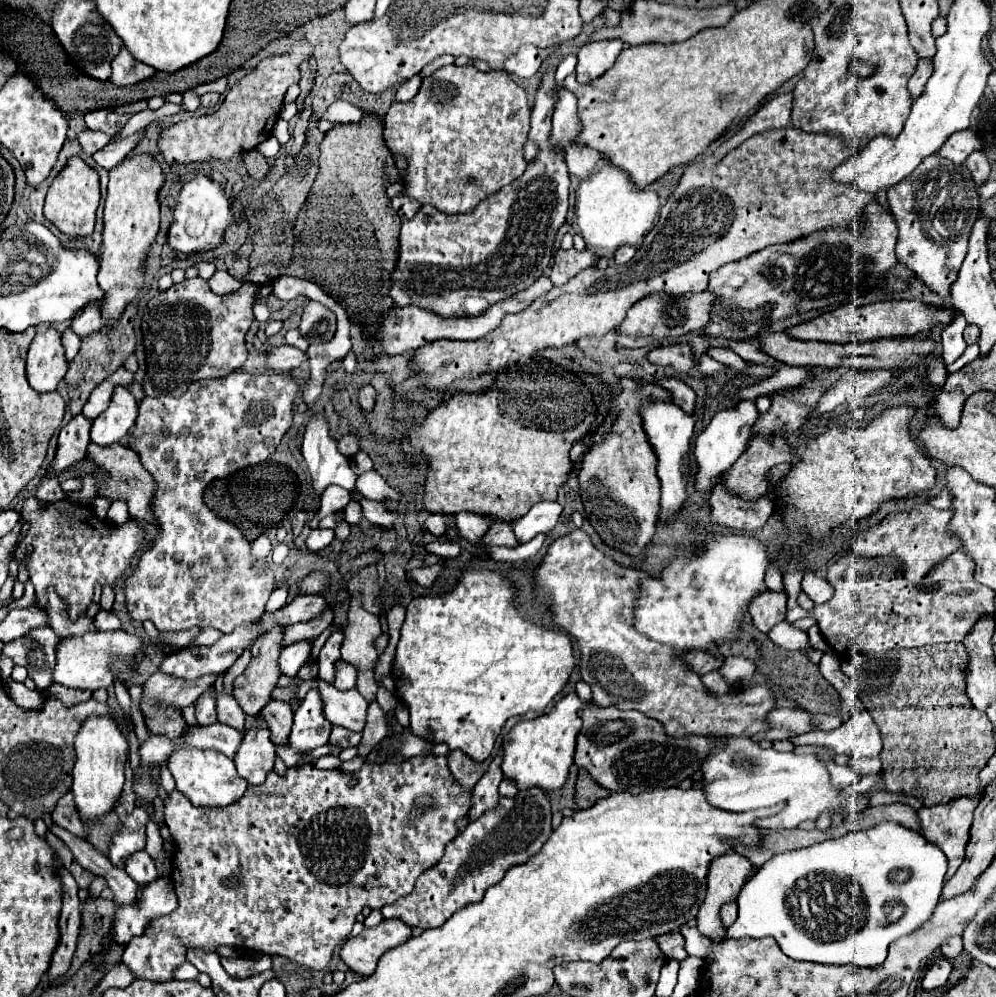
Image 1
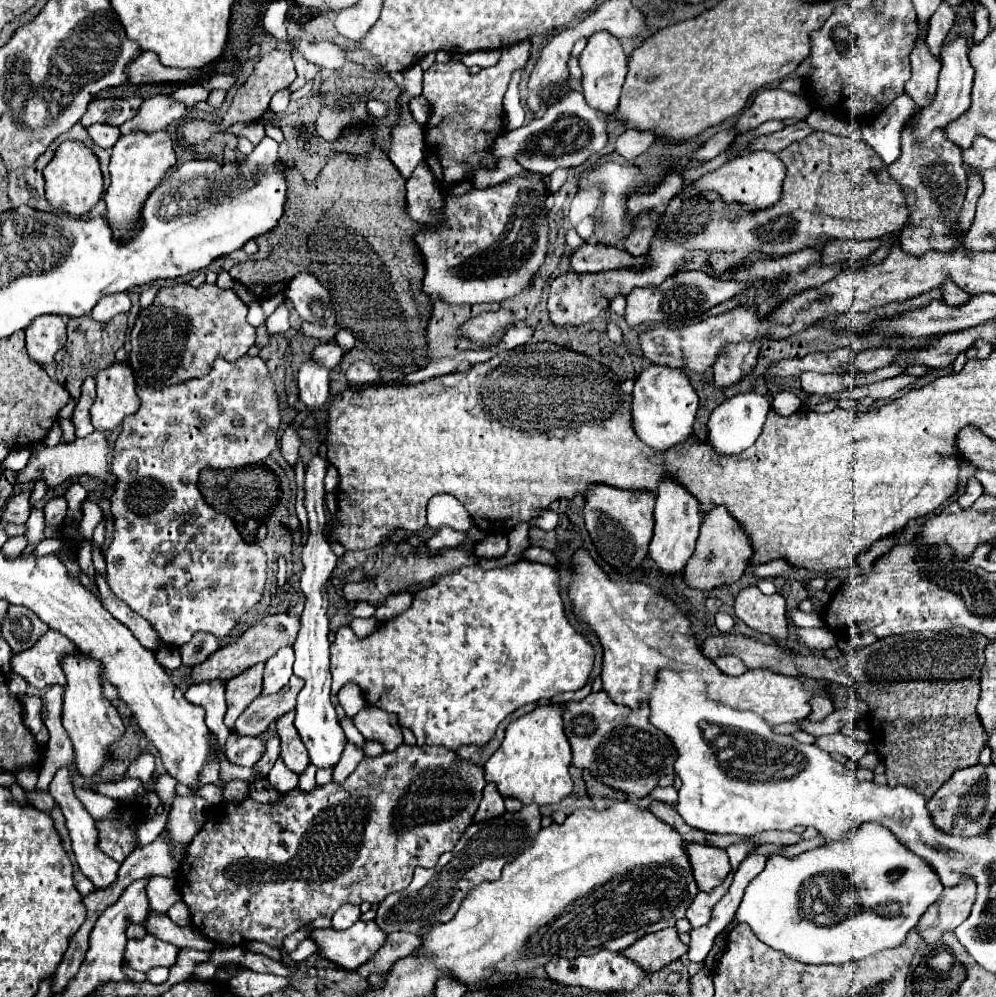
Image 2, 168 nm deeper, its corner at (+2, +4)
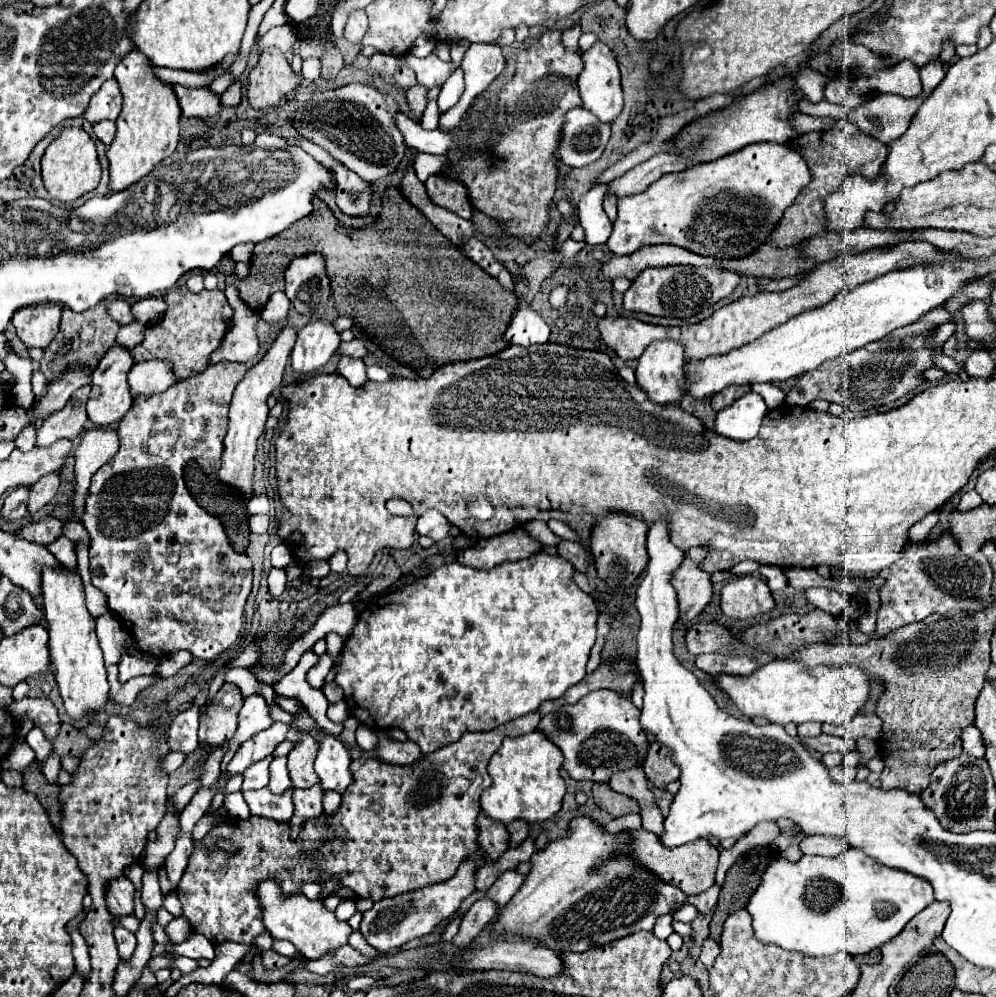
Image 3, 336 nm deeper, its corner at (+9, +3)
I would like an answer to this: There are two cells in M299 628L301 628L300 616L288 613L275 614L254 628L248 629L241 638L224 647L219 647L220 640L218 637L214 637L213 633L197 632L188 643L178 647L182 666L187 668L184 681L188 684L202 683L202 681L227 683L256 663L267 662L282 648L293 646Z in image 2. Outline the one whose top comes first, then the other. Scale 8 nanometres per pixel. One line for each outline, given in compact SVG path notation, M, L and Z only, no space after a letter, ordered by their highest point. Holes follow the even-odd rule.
M288 613L275 614L257 624L254 628L248 629L241 638L236 639L232 644L219 647L200 664L186 667L187 674L184 676L184 681L188 684L202 683L202 681L223 681L223 683L227 683L256 663L267 662L282 648L293 646L299 628L301 628L300 616Z
M197 632L196 636L192 637L188 643L178 647L182 666L188 667L200 664L202 661L212 655L214 651L219 649L220 640L214 637L213 633Z

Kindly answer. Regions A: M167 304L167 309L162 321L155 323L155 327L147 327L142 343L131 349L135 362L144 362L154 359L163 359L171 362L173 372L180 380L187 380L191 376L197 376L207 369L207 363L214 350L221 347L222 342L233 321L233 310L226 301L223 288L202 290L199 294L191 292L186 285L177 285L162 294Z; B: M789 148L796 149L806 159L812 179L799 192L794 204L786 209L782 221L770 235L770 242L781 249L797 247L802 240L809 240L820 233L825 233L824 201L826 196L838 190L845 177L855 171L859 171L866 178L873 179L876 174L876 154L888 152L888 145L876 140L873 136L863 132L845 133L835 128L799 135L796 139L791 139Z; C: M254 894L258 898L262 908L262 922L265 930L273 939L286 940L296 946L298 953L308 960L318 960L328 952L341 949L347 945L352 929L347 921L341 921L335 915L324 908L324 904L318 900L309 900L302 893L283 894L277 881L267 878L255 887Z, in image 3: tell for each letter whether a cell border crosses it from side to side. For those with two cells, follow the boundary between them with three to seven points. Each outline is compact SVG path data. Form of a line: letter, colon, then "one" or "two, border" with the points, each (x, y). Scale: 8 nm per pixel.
A: one
B: one
C: one

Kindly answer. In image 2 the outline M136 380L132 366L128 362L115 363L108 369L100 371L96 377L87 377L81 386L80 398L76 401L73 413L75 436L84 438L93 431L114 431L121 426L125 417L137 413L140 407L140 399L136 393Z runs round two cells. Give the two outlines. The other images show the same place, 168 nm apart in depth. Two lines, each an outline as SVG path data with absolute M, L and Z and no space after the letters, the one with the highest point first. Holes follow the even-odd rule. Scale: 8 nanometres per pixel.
M116 362L101 370L96 381L96 398L90 409L92 425L96 431L111 432L140 407L132 366L128 362Z
M87 377L81 386L81 395L76 401L72 418L77 438L87 437L95 431L90 417L90 409L96 398L96 388L96 377Z

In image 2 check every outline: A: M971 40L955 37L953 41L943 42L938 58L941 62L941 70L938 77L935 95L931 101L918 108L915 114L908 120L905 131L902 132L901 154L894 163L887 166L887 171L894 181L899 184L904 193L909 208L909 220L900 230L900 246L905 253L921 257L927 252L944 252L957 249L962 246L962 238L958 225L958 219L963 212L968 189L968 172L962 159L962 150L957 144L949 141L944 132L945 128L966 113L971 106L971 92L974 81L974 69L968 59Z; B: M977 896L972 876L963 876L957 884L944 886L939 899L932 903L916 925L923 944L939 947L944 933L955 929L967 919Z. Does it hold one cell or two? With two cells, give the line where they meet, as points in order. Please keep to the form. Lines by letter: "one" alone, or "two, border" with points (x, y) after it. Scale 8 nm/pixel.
A: two, border (943, 130), (938, 129), (919, 141), (915, 141), (905, 131)
B: one

